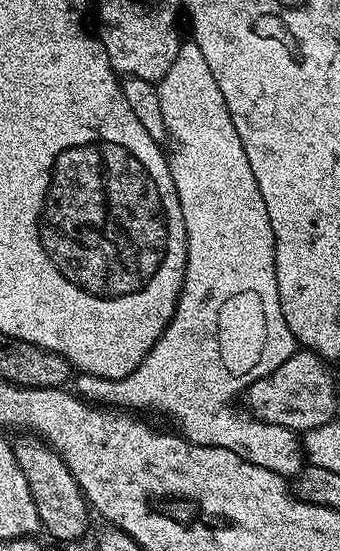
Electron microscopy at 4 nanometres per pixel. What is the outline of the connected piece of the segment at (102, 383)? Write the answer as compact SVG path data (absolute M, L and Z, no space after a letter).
M195 42L181 43L178 56L174 58L174 64L166 70L166 74L158 82L156 89L158 102L162 102L162 122L166 122L168 140L172 144L173 152L170 152L172 165L172 177L178 194L178 202L182 206L182 218L186 226L186 266L184 267L184 285L180 291L180 297L176 303L176 309L172 315L172 321L166 326L166 330L154 342L154 346L142 358L142 362L126 378L111 380L110 378L98 378L94 374L79 373L74 380L74 391L81 400L97 406L123 406L128 410L136 408L153 408L156 412L165 412L172 416L177 424L179 435L191 444L198 446L218 446L222 450L234 450L238 458L246 458L254 466L262 466L262 470L270 470L274 474L285 478L295 478L300 469L306 463L306 457L302 447L302 440L297 433L282 426L267 424L249 416L247 411L239 410L231 404L231 400L241 395L244 389L249 388L258 378L278 370L290 354L298 351L298 345L290 326L286 326L286 318L282 314L280 295L278 294L278 282L276 281L276 239L274 230L270 226L270 214L266 214L266 202L262 202L262 190L258 190L258 182L254 178L254 170L250 170L250 162L246 158L246 150L242 146L242 138L238 138L238 130L234 130L234 122L230 110L226 110L226 98L222 98L222 90L218 90L218 82L214 82L214 74L210 74L210 66L206 66L206 58L202 58L202 50L198 50Z

